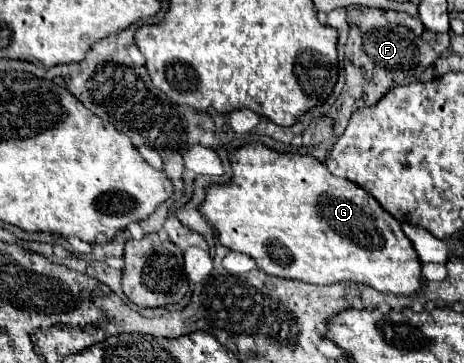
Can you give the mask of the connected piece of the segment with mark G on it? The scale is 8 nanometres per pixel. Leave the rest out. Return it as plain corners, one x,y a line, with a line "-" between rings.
261,142
229,152
229,160
233,178
227,184
207,186
205,200
199,206
199,212
215,228
223,246
251,256
257,268
271,276
285,276
309,284
357,282
389,294
413,294
421,288
421,264
411,240
403,234
399,222
363,188
333,176
323,162
309,154
281,154

